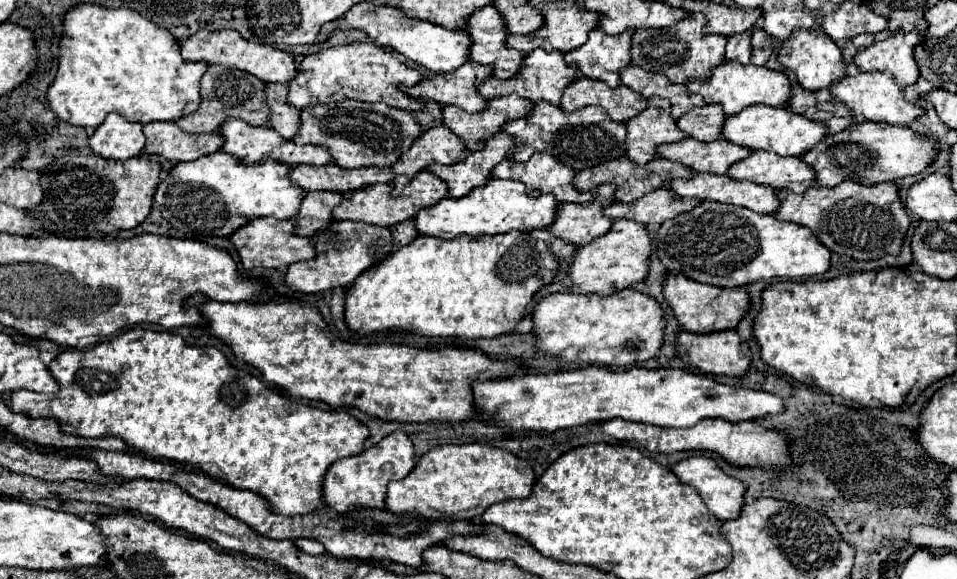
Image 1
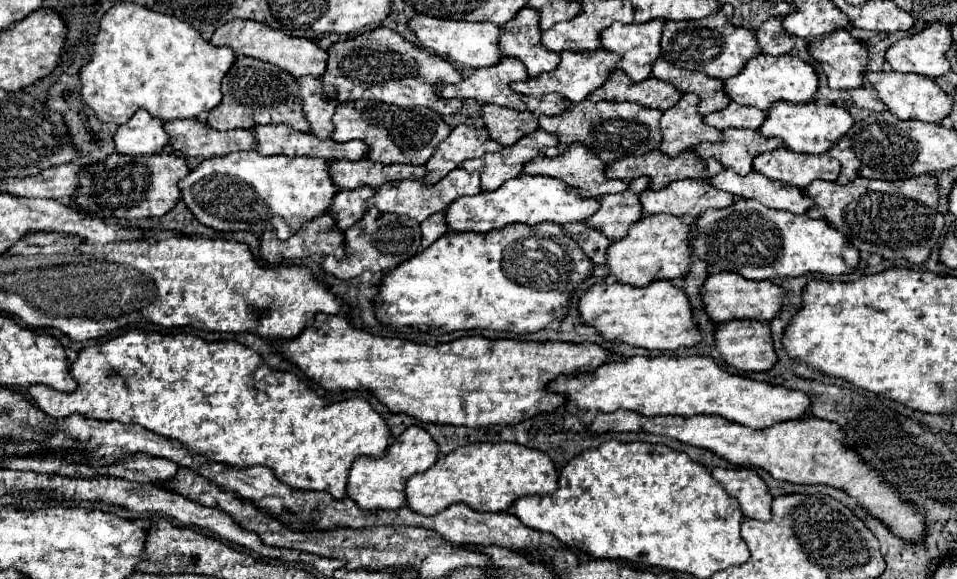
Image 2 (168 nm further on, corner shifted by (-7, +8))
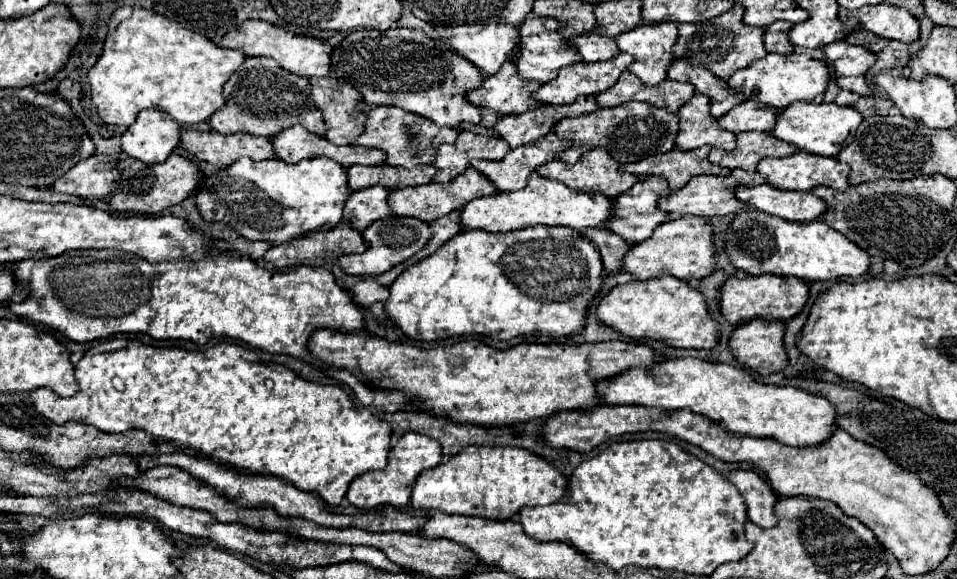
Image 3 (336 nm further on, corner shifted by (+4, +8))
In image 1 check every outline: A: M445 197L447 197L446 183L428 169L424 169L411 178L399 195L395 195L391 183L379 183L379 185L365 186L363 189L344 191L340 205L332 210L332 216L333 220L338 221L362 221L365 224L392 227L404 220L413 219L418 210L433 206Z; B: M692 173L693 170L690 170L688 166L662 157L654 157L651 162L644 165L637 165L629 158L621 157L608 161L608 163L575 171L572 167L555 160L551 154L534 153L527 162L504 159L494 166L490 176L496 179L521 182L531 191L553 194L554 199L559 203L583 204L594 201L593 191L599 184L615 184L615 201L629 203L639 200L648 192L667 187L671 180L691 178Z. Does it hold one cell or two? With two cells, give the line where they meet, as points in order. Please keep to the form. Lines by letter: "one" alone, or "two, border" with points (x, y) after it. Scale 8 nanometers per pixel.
A: one
B: two, border (575, 171), (571, 180), (572, 185), (580, 191), (592, 191)

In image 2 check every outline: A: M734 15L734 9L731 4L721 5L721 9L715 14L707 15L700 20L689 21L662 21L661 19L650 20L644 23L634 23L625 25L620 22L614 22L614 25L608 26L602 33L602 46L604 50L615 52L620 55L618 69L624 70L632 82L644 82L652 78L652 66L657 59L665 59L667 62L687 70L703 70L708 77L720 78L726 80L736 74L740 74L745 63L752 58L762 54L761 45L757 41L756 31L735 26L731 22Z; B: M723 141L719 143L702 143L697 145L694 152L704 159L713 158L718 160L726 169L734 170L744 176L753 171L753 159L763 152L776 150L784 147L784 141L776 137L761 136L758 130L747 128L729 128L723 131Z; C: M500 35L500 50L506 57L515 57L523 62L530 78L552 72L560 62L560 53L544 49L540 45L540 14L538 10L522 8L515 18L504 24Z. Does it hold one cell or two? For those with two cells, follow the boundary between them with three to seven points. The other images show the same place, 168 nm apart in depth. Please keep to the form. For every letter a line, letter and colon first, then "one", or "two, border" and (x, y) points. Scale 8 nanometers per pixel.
A: two, border (666, 21), (659, 39), (661, 57)
B: one
C: one

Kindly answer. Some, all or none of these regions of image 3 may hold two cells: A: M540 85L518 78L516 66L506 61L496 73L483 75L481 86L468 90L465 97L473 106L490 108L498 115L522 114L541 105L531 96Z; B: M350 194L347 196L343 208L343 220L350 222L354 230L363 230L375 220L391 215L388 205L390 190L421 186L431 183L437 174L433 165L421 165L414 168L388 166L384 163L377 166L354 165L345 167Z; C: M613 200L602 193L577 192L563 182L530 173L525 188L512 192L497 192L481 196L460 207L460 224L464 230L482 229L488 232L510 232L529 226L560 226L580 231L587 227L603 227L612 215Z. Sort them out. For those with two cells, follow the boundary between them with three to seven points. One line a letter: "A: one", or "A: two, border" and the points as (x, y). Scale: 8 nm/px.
A: one
B: two, border (389, 190), (383, 185), (374, 184), (351, 191)
C: one

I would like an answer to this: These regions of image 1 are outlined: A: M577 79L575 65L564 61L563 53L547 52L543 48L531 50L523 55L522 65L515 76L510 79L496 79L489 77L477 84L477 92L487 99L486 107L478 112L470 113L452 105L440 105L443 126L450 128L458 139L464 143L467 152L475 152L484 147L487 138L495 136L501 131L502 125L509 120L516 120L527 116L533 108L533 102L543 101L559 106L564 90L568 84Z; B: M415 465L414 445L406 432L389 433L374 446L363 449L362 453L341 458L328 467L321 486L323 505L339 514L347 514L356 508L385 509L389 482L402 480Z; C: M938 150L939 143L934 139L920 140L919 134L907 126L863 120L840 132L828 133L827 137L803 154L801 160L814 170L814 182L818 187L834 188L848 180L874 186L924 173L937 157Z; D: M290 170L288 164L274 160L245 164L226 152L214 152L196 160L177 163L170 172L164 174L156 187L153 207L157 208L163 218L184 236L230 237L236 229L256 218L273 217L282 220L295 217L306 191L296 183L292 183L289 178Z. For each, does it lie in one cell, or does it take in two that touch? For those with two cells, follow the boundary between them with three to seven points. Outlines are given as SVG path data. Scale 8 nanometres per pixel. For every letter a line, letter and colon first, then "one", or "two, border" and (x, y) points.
A: two, border (487, 99), (496, 95), (506, 95), (514, 92), (532, 103)
B: one
C: one
D: one

